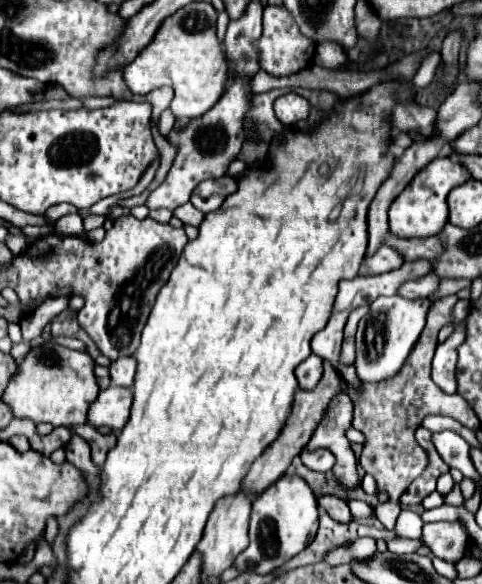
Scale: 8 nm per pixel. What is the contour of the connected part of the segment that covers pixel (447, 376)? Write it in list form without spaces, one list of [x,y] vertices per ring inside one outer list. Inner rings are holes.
[[[460,322],[452,336],[438,344],[436,348],[436,356],[432,362],[432,380],[442,388],[442,392],[446,394],[456,394],[458,390],[458,382],[456,382],[456,350],[458,346],[466,340],[466,322]]]

